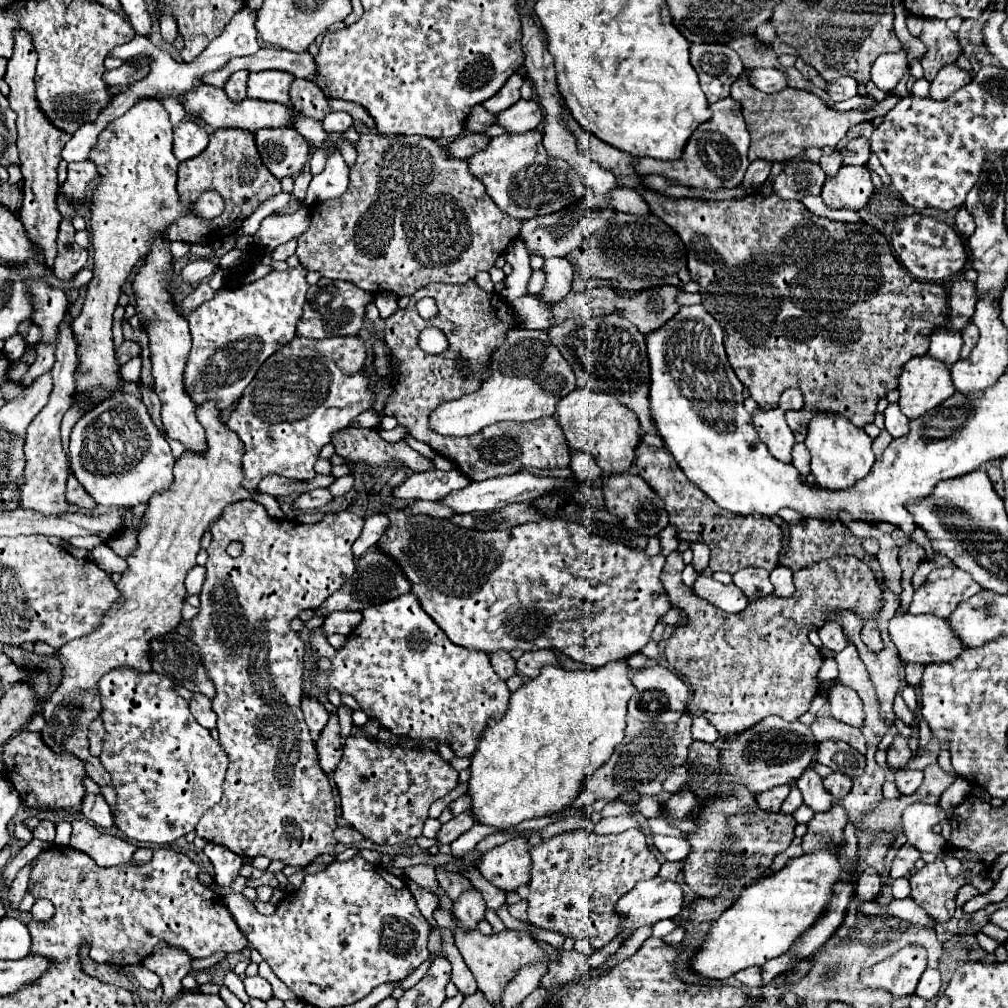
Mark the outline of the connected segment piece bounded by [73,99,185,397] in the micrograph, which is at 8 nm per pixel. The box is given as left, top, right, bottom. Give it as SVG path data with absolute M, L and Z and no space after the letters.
M139 99L121 119L115 119L115 123L103 131L93 153L89 153L89 161L97 165L101 179L91 195L95 269L83 311L73 321L73 331L79 339L77 357L81 369L81 377L77 373L75 397L97 385L107 389L117 387L119 367L113 351L111 323L121 285L129 277L133 265L149 253L153 235L165 233L169 223L185 213L175 189L179 161L173 155L173 125L165 107L157 99Z

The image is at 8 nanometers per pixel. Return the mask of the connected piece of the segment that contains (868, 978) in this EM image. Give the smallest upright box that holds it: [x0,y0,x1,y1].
[861,945,927,997]

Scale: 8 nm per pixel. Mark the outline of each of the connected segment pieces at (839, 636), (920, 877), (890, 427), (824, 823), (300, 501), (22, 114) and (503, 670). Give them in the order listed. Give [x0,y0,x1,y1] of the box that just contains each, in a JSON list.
[[819,623,849,653],[909,857,963,925],[885,403,909,437],[801,803,847,853],[293,489,333,511],[5,27,73,267],[491,651,515,679]]

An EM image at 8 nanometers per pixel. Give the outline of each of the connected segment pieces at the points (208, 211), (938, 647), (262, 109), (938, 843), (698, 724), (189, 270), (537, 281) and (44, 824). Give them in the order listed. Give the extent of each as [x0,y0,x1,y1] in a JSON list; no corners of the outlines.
[[193,191,223,219],[889,613,965,663],[183,85,295,133],[903,803,945,855],[693,717,719,743],[181,259,215,285],[529,271,545,295],[33,819,55,841]]

